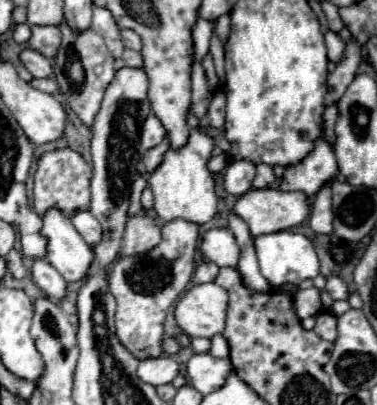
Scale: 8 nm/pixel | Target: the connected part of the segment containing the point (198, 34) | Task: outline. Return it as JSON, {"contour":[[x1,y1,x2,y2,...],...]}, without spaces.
{"contour":[[198,19,194,29,192,29,192,39,194,39,194,61,202,63,202,59,208,53,208,47,210,47,212,23,206,19]]}

